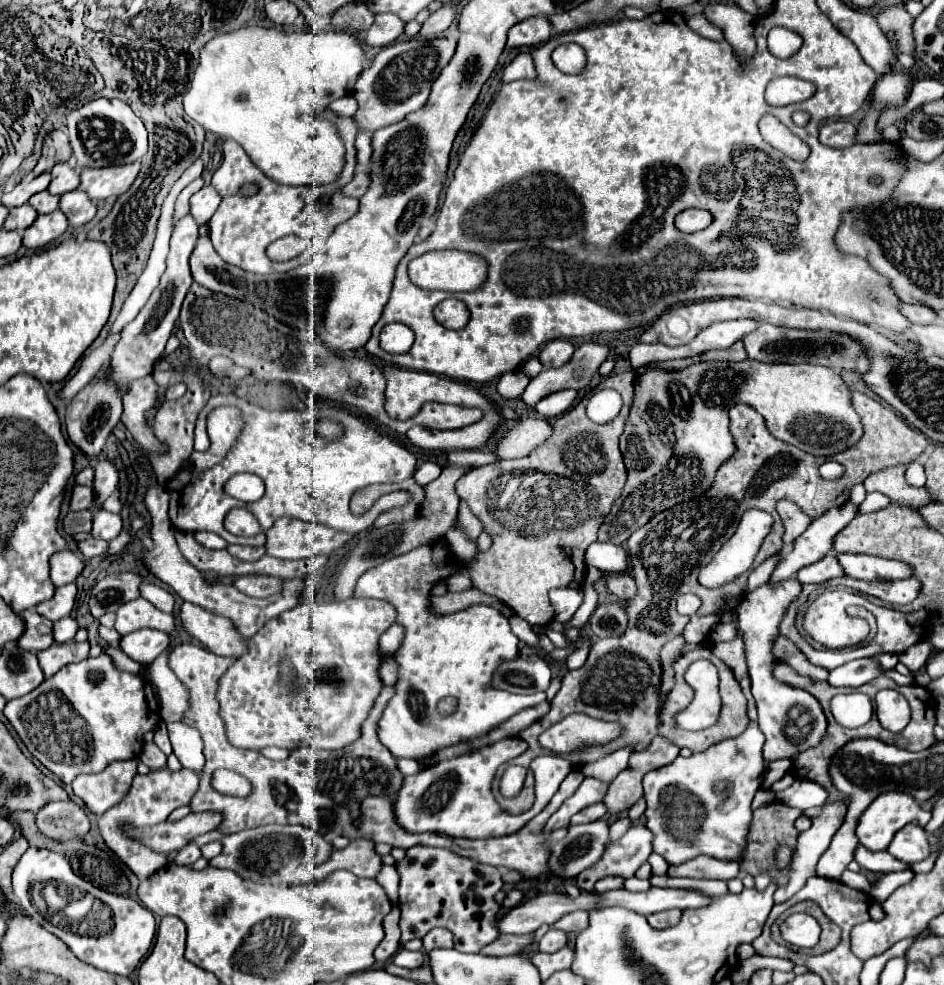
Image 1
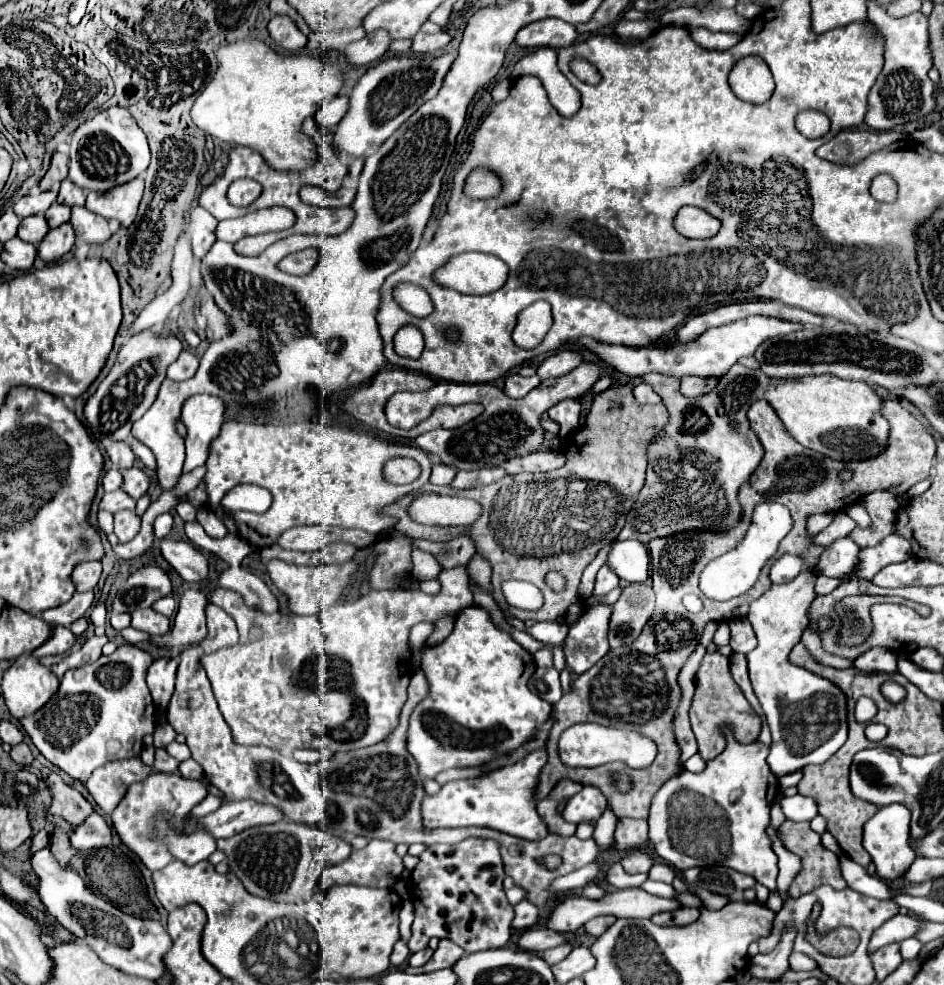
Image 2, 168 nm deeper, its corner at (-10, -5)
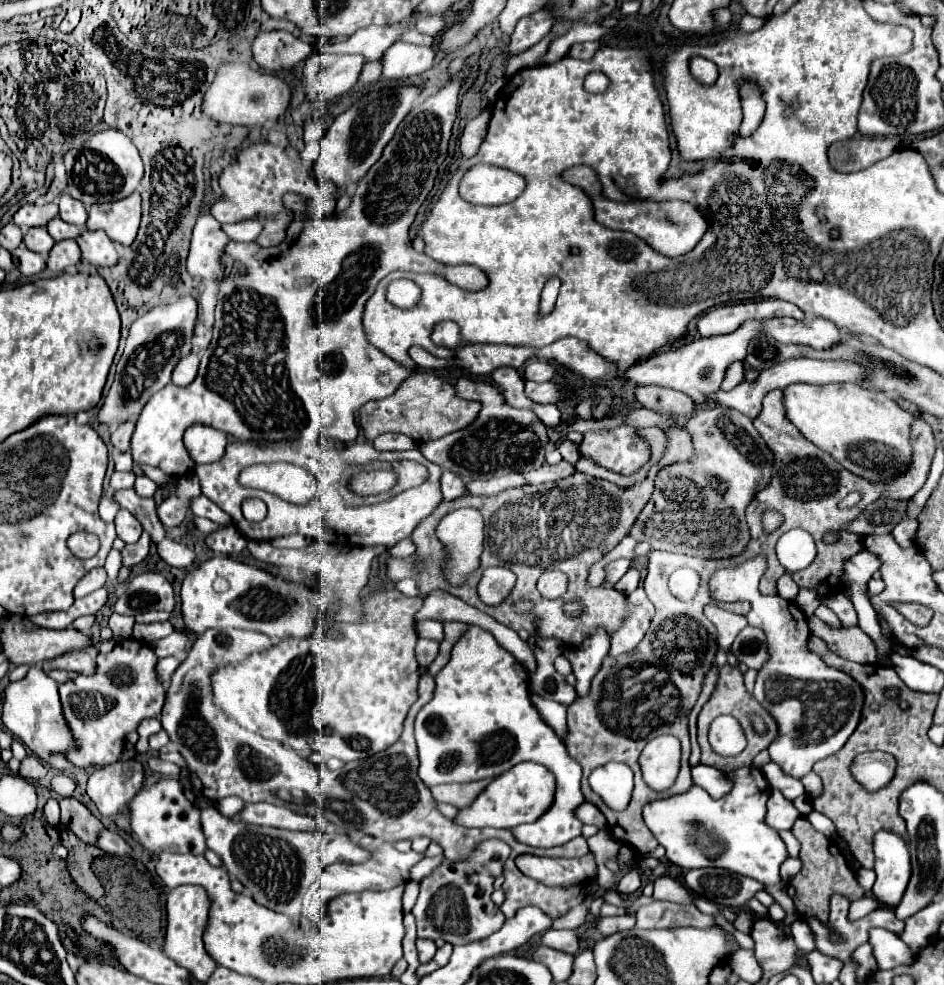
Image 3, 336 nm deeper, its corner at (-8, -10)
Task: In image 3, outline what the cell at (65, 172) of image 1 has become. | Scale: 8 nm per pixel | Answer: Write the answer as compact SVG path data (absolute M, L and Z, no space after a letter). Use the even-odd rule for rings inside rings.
M61 194L61 198L59 198L59 216L65 222L69 222L69 224L85 228L87 210L85 210L85 206L81 202L77 202L75 198L71 198L69 194Z

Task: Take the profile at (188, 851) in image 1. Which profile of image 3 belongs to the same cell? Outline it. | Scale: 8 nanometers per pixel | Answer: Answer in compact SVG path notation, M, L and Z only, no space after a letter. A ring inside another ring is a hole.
M161 778L157 784L143 786L135 798L125 806L129 812L129 826L141 846L161 854L161 850L173 850L179 854L203 854L207 844L201 834L199 808L189 802L177 778Z

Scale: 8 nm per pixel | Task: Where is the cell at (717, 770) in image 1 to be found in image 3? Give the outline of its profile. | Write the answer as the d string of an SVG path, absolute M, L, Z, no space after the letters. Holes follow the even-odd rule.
M755 766L729 772L729 778L733 780L733 790L719 800L713 800L703 788L693 786L685 794L645 804L643 820L659 844L667 850L665 858L671 864L683 870L715 864L717 868L727 868L765 882L767 892L773 894L787 914L779 928L785 934L791 934L789 926L797 918L797 912L793 910L793 900L785 894L785 882L779 876L779 866L789 858L789 854L779 834L765 826L765 802L771 794L769 782Z

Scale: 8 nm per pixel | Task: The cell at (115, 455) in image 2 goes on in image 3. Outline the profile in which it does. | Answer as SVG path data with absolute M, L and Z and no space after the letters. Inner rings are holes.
M129 420L129 422L123 422L117 426L117 430L111 434L111 442L117 450L121 452L127 452L129 450L129 442L131 442L131 436L133 436L133 430L135 430L135 422Z

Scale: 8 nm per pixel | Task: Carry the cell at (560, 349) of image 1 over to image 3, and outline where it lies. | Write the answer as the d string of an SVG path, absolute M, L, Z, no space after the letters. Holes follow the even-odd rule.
M531 360L527 366L525 366L525 378L529 380L535 380L535 382L547 382L555 376L555 368L551 362L545 362L545 360Z

